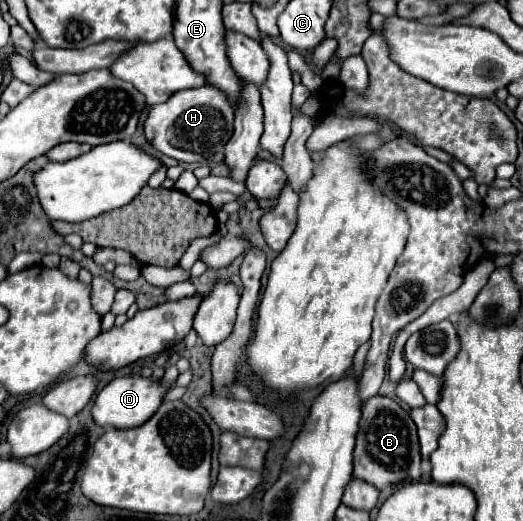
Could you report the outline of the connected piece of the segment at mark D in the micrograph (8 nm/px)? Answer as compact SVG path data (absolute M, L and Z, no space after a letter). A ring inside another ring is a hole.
M115 377L107 387L103 387L93 403L91 417L99 427L115 427L115 429L133 429L145 423L161 405L163 395L173 385L161 385L155 379L145 377Z

